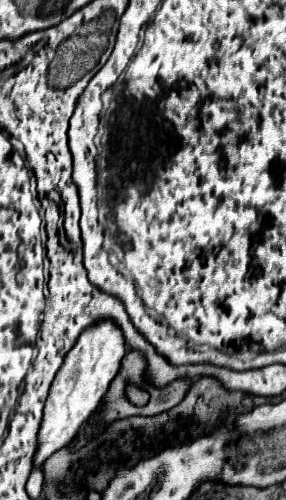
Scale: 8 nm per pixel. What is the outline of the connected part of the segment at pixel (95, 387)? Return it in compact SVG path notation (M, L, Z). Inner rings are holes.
M96 323L80 335L76 345L70 349L62 371L58 371L52 383L52 391L48 395L48 407L44 407L44 427L40 429L42 443L40 451L36 451L36 467L40 467L44 459L48 459L48 455L56 453L78 435L82 423L100 405L112 377L120 367L120 359L124 357L124 353L124 335L120 335L120 329L114 323Z

